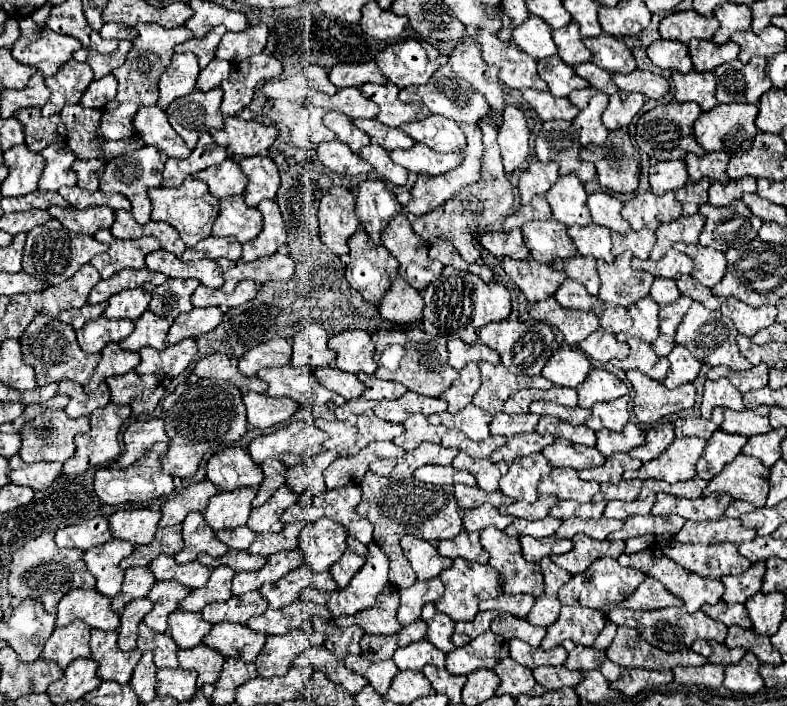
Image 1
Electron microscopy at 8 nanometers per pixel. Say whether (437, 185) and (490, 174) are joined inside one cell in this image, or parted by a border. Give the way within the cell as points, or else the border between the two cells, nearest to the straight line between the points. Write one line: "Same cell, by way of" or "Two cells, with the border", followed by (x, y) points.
Two cells, with the border (415, 218), (436, 210), (446, 201), (454, 199), (458, 191), (469, 184), (479, 181), (480, 159), (482, 159), (484, 150), (482, 136)

